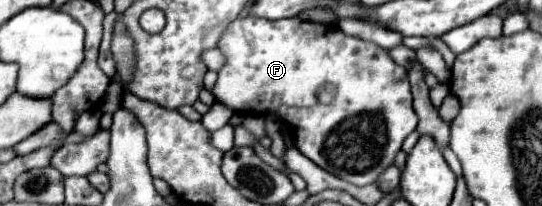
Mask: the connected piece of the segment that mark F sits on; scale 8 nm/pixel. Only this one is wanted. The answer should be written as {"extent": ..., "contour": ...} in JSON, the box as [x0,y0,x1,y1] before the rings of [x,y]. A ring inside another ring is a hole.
{"extent":[213,16,417,186],"contour":[[[247,16],[227,26],[219,46],[227,64],[219,70],[219,78],[213,86],[215,100],[233,112],[279,114],[279,118],[291,126],[295,146],[317,166],[345,182],[355,186],[377,182],[393,164],[403,140],[417,128],[407,70],[395,64],[381,46],[345,36],[339,28],[303,22],[299,18],[265,20]]]}

